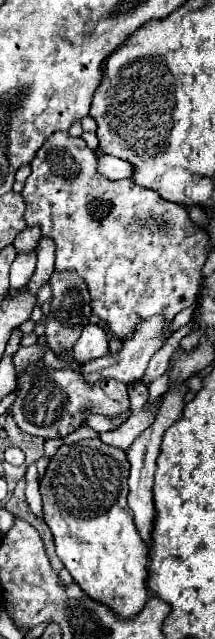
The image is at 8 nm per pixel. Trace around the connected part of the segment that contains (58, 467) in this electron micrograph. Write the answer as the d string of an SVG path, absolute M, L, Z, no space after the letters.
M82 440L58 450L58 454L48 464L40 486L46 524L54 534L56 554L62 560L64 568L70 572L70 576L84 590L86 596L108 606L116 616L124 620L138 616L148 600L148 590L144 586L144 578L148 572L148 546L142 542L134 526L132 510L126 502L128 470L130 462L126 460L124 450L108 446L100 440Z

